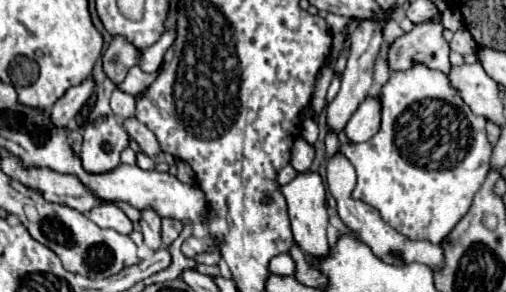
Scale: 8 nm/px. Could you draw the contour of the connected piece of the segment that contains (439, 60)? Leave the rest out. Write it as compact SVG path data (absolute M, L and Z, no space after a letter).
M426 22L416 24L412 32L408 32L396 46L388 48L390 70L406 70L412 62L424 62L428 68L436 68L444 74L450 74L450 48L448 42L442 38L442 24Z

